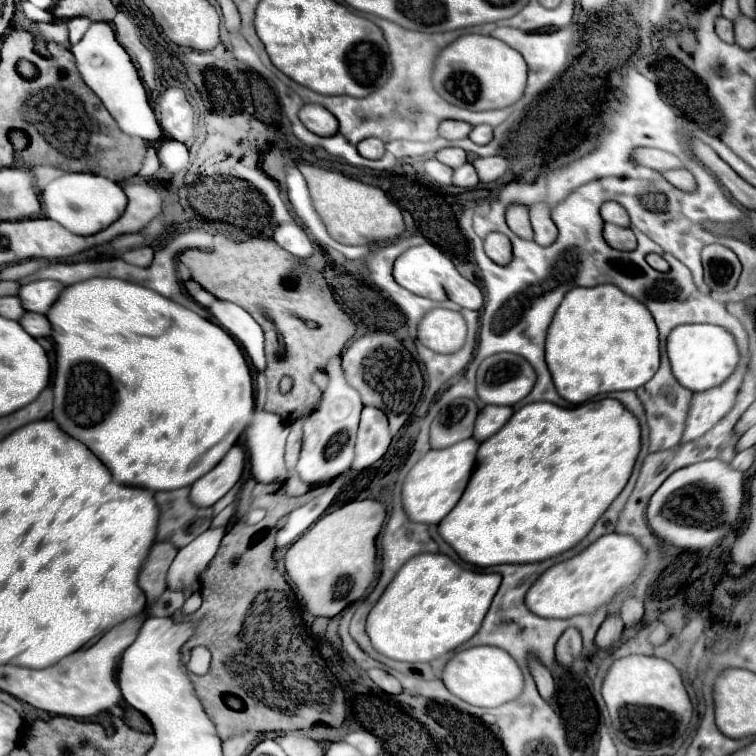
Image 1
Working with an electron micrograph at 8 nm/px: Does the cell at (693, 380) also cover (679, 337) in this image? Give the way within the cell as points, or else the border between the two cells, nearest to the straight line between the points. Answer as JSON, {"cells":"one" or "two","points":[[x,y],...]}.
{"cells":"one","points":[[685,359]]}

